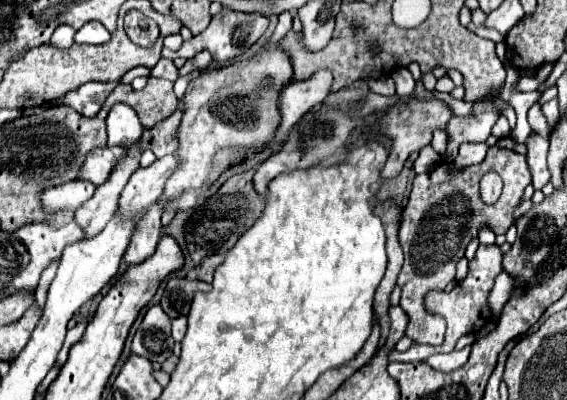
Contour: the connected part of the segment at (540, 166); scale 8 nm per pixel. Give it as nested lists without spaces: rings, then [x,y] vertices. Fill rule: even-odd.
[[[530,134],[526,138],[526,160],[528,168],[532,172],[532,184],[536,190],[542,190],[542,186],[550,180],[550,170],[546,164],[548,154],[548,138],[542,138],[538,134]]]

